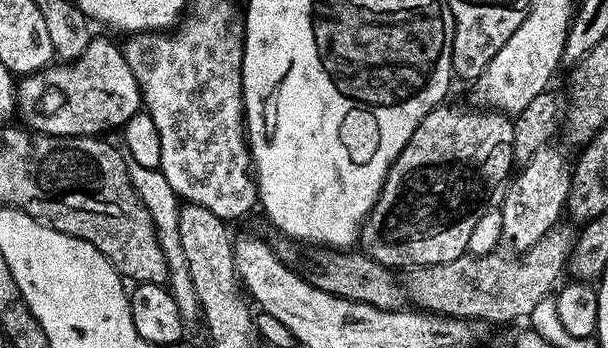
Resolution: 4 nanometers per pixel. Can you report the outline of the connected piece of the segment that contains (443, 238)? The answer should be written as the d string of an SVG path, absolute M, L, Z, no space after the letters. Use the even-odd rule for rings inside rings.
M444 107L433 108L420 119L414 134L389 166L376 204L360 230L358 244L364 255L389 270L411 270L417 266L449 264L460 259L468 252L470 234L474 234L478 218L482 218L489 208L504 203L504 194L514 172L513 121L499 110L479 112L476 108Z

